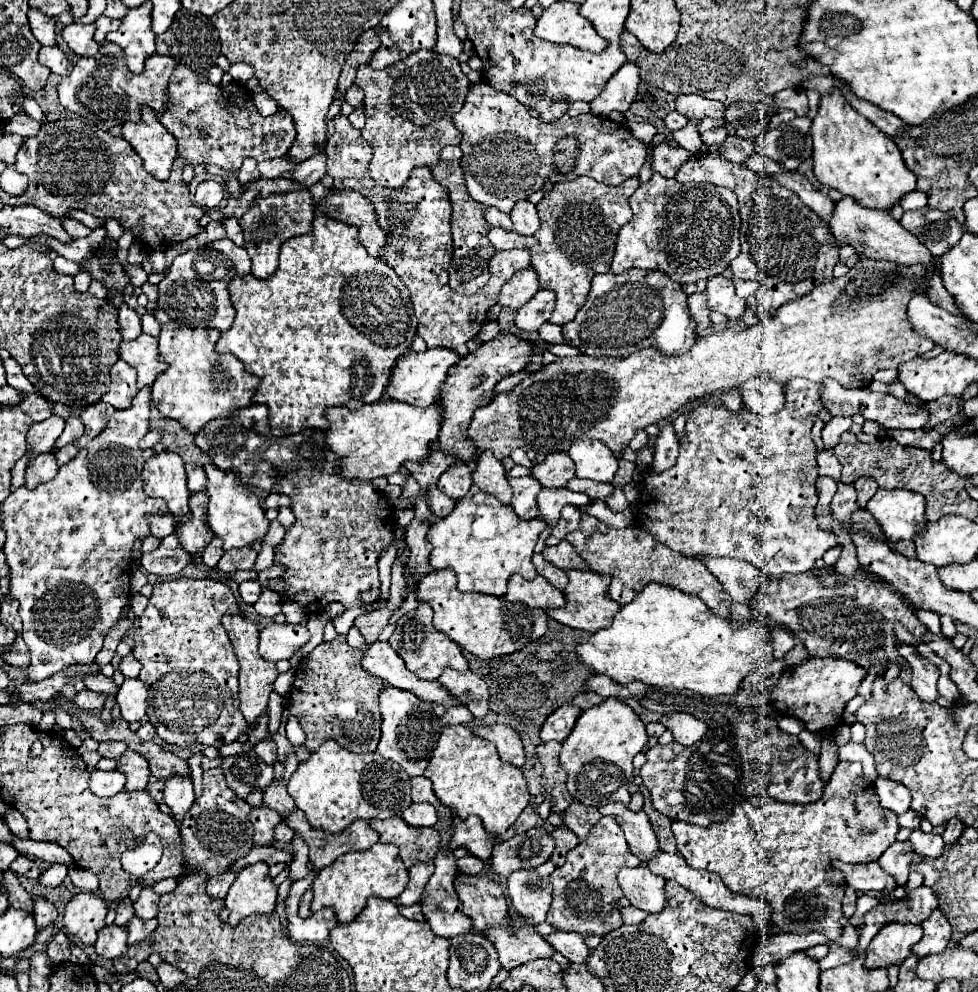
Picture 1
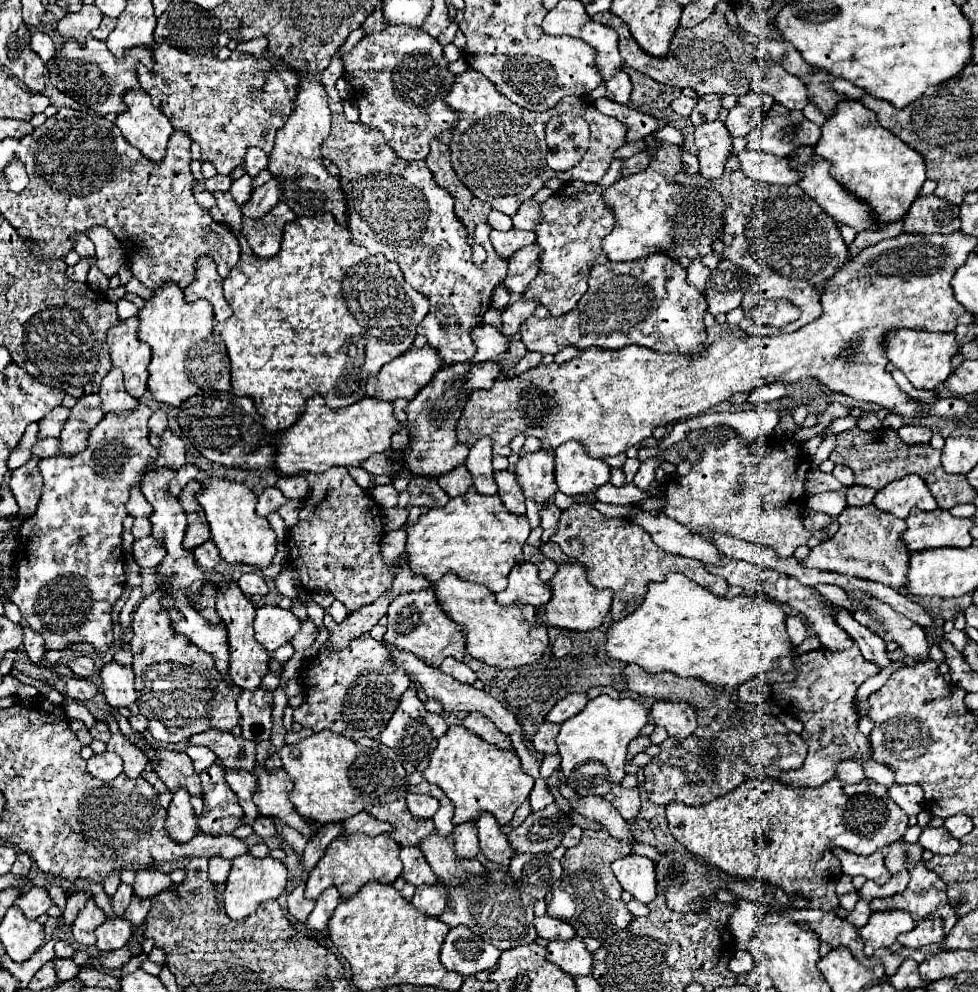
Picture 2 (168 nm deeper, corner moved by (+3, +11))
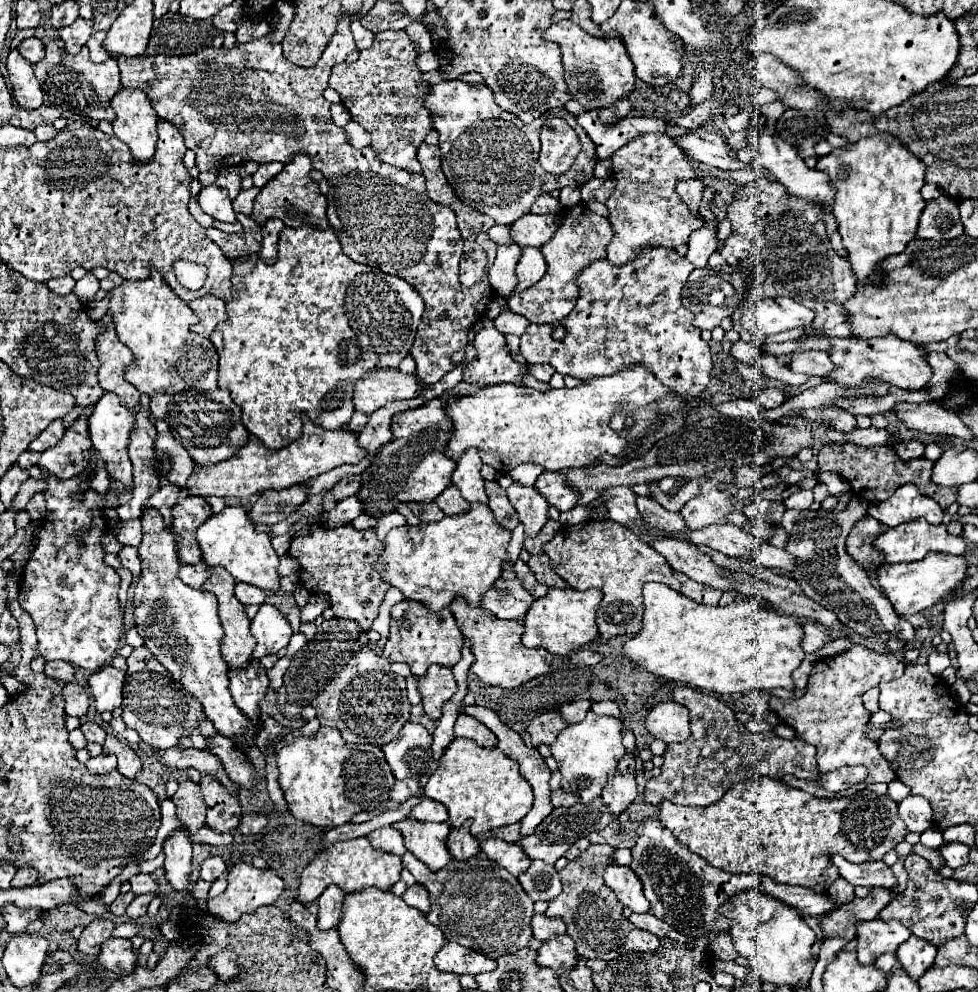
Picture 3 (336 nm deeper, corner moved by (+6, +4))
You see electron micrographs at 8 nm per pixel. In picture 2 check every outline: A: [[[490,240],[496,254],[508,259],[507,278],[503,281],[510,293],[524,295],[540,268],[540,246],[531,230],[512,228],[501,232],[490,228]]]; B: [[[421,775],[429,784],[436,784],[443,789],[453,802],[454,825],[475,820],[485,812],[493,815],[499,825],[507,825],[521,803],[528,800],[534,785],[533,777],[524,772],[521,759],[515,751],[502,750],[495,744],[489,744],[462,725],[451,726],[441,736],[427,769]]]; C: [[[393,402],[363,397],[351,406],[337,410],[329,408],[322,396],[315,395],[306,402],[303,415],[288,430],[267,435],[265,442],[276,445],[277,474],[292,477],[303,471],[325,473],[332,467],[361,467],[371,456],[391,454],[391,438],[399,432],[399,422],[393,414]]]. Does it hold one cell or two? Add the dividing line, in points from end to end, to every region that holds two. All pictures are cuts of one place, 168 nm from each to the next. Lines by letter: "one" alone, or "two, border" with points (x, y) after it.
A: two, border (535, 243), (520, 247), (507, 258)
B: one
C: one

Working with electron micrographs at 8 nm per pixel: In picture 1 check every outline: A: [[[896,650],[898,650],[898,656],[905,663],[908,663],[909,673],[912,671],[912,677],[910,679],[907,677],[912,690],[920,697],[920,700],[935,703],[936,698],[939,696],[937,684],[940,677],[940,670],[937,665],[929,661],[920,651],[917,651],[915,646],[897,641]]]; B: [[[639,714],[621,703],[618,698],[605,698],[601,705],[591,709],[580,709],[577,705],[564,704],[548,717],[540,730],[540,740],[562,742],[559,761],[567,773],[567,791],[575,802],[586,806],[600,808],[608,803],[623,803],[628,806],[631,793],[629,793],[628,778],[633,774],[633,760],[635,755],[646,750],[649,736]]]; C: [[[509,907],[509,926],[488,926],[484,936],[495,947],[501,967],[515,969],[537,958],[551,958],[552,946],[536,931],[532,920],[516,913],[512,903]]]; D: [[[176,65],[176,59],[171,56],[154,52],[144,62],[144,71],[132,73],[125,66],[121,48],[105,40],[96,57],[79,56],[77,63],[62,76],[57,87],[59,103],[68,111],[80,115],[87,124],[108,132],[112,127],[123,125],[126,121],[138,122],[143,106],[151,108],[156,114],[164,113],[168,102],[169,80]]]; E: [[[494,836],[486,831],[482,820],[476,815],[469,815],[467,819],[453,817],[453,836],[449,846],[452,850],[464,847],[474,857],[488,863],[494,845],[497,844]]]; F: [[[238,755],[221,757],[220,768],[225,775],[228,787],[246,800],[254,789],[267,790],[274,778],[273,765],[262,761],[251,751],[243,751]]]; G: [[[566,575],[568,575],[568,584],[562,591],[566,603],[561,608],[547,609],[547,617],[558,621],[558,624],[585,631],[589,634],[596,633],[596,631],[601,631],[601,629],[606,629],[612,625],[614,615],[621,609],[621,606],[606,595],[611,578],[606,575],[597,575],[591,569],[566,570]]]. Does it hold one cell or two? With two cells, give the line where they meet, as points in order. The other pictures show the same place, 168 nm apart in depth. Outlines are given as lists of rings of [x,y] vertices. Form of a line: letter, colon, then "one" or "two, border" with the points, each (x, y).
A: one
B: two, border (583, 710), (577, 716), (571, 731), (563, 742)
C: one
D: one
E: one
F: one
G: one

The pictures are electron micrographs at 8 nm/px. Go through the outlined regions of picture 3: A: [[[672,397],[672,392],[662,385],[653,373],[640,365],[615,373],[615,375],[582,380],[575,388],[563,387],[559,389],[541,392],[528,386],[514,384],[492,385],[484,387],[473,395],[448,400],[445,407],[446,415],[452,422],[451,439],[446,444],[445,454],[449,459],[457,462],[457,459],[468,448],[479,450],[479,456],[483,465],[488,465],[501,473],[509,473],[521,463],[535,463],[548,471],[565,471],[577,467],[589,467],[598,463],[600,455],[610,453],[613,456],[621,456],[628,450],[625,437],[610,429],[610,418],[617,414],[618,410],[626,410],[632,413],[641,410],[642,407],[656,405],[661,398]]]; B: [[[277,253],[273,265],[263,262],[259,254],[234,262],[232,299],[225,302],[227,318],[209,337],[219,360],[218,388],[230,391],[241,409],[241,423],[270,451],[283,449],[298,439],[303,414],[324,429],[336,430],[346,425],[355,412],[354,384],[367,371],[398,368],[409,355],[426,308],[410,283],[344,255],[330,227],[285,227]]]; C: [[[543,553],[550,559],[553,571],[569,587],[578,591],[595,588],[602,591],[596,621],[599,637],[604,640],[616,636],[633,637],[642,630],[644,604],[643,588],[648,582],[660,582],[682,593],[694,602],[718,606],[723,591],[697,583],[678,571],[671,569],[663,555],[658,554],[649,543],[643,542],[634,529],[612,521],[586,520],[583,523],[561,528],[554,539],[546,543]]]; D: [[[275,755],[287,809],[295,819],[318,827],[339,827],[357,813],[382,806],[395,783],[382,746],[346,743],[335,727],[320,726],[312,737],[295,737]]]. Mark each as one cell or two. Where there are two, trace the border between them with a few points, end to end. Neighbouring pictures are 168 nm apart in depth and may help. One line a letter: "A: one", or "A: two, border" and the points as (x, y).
A: one
B: one
C: one
D: one

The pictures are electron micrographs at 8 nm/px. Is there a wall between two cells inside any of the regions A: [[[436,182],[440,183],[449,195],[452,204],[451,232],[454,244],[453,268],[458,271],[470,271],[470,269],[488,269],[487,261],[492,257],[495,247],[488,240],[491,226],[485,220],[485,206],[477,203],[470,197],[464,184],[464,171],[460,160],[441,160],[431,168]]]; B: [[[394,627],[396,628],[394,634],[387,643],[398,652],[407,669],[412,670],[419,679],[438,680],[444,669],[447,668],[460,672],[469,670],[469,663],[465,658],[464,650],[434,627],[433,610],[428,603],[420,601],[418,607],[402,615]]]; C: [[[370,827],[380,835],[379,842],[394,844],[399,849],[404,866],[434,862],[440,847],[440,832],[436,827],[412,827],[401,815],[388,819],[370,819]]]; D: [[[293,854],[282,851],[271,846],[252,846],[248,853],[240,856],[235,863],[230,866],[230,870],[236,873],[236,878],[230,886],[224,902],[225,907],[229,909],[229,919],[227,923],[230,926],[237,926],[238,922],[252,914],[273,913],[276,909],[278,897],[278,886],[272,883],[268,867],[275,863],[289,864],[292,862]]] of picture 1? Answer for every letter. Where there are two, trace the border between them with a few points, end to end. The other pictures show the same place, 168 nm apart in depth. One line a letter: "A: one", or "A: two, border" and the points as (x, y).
A: one
B: one
C: one
D: two, border (268, 866), (262, 861), (256, 861), (243, 866), (236, 873)

